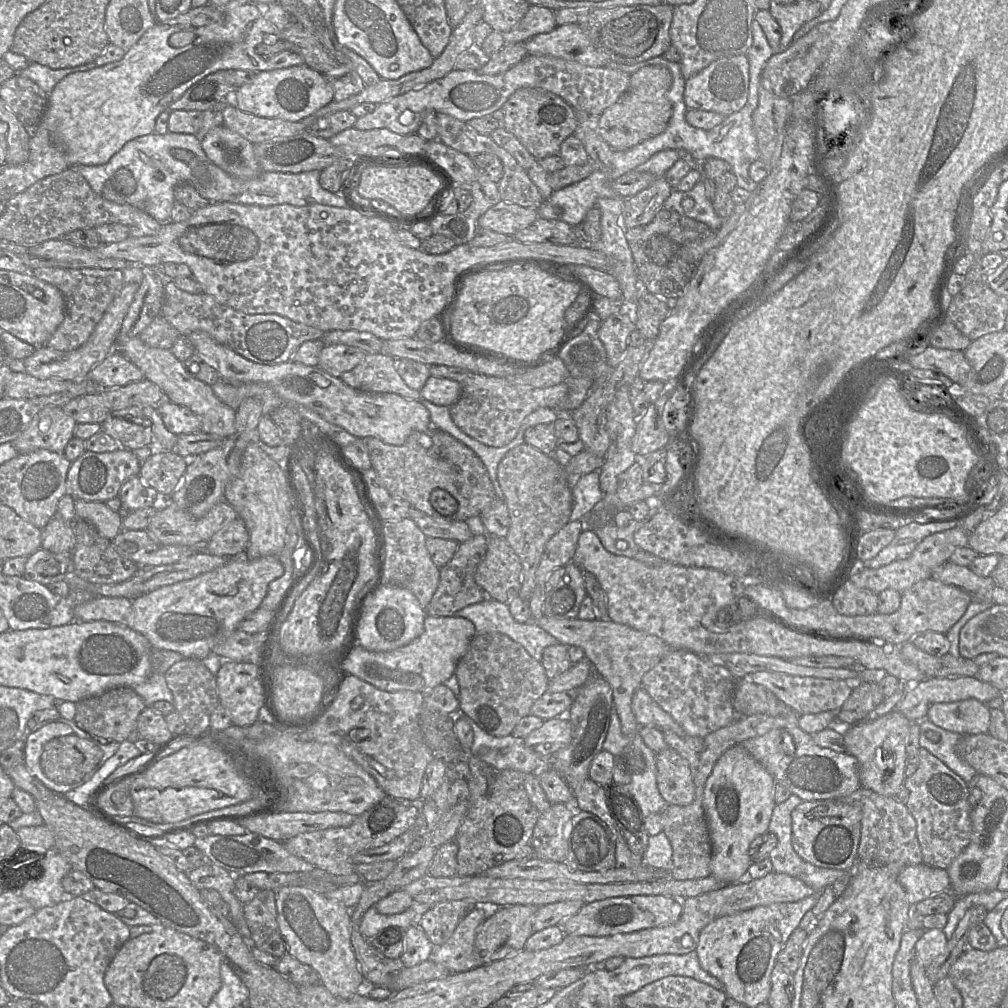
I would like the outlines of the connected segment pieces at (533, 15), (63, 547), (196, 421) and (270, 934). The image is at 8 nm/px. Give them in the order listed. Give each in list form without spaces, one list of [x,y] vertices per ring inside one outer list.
[[[530,5],[520,22],[502,35],[505,45],[513,44],[525,42],[540,33],[550,32],[556,26],[554,10],[539,5]]]
[[[55,515],[42,529],[41,548],[53,553],[72,553],[76,545],[73,523]]]
[[[164,399],[159,404],[158,410],[170,432],[176,435],[202,432],[200,419],[186,407]]]
[[[260,890],[253,900],[244,904],[243,912],[252,945],[277,959],[283,956],[286,944],[277,922],[275,891]]]

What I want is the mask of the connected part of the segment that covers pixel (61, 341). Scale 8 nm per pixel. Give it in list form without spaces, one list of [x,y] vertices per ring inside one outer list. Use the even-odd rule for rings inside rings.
[[[41,267],[30,271],[36,278],[58,288],[66,302],[65,318],[46,343],[59,351],[72,351],[83,345],[124,286],[122,271],[101,268]]]

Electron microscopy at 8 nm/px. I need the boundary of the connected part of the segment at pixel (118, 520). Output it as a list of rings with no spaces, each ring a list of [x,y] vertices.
[[[74,499],[77,519],[89,522],[105,538],[113,540],[122,530],[122,517],[105,502]]]

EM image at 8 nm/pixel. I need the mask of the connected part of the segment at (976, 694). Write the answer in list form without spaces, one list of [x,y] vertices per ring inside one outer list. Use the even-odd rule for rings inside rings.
[[[975,676],[925,678],[908,688],[895,710],[911,722],[919,722],[927,717],[928,708],[932,704],[969,698],[987,704],[1001,694],[1003,693],[998,688]]]

